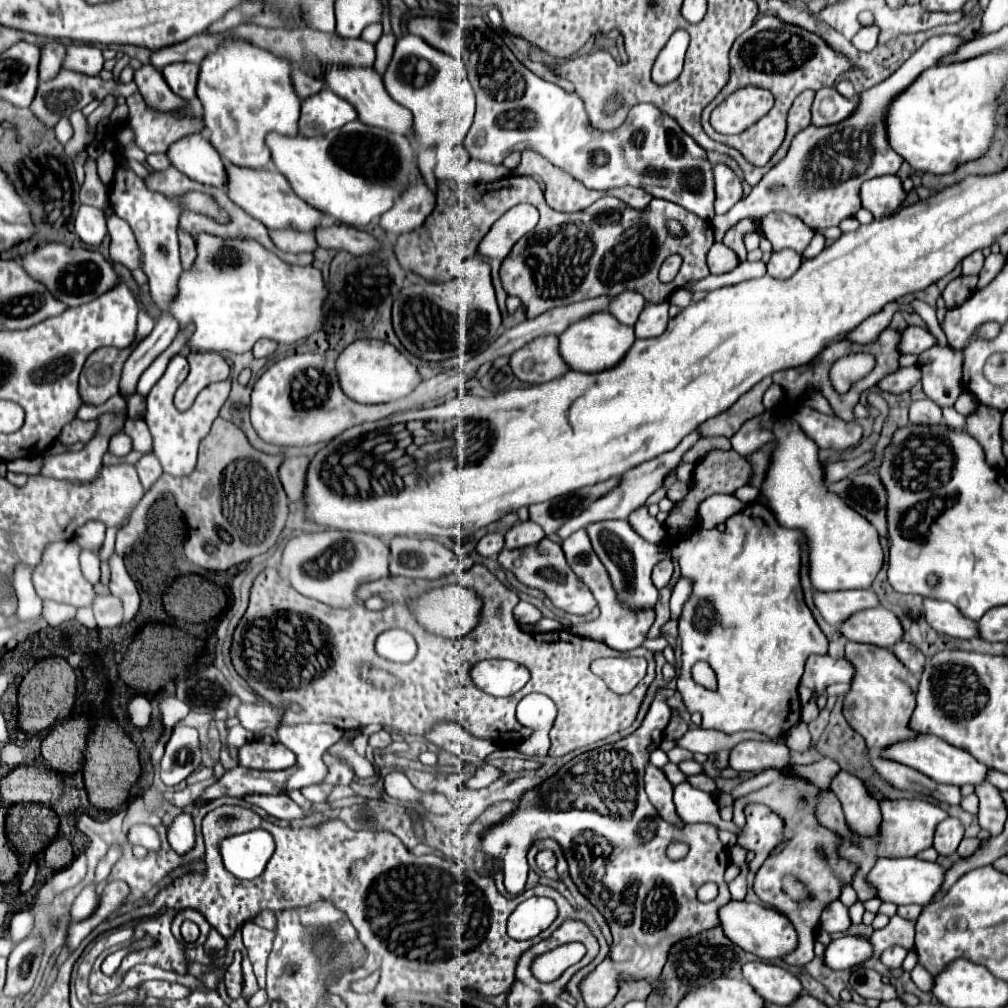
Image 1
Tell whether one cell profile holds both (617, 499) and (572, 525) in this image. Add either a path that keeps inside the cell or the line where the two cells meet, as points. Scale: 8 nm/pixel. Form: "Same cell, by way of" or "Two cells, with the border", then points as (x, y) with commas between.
Same cell, by way of (595, 514)

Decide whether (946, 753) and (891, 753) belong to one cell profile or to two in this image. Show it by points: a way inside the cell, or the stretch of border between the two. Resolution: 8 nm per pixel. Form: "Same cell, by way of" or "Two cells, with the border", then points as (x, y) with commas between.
Same cell, by way of (941, 747)

